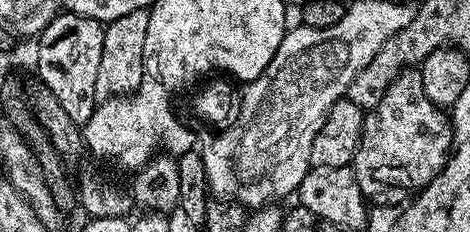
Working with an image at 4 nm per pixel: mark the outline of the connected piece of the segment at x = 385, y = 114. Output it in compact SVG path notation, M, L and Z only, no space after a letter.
M397 76L384 95L384 99L373 111L364 117L362 141L352 162L352 168L358 186L362 188L363 198L374 199L377 193L386 193L389 189L425 189L428 182L435 177L448 160L448 150L452 141L448 136L448 121L441 117L439 110L429 101L422 90L421 76Z

